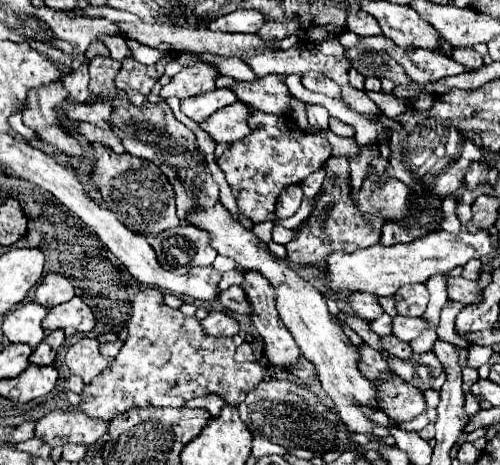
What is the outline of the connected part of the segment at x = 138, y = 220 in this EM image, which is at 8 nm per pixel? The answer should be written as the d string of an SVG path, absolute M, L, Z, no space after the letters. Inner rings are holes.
M98 146L92 180L104 200L110 202L108 208L112 208L118 214L118 220L124 222L124 226L128 226L132 232L144 236L158 234L160 230L178 224L174 190L156 164L130 154L116 154L108 146Z

